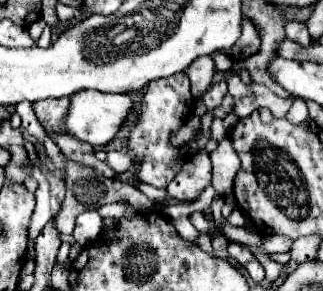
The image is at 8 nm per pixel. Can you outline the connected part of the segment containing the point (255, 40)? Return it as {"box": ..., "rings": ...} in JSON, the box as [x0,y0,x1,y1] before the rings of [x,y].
{"box":[222,19,260,61],"rings":[[[244,19],[240,39],[236,41],[236,45],[232,49],[222,51],[222,53],[226,53],[232,61],[242,61],[242,59],[254,55],[258,49],[260,49],[260,35],[258,35],[254,23],[250,19]]]}

